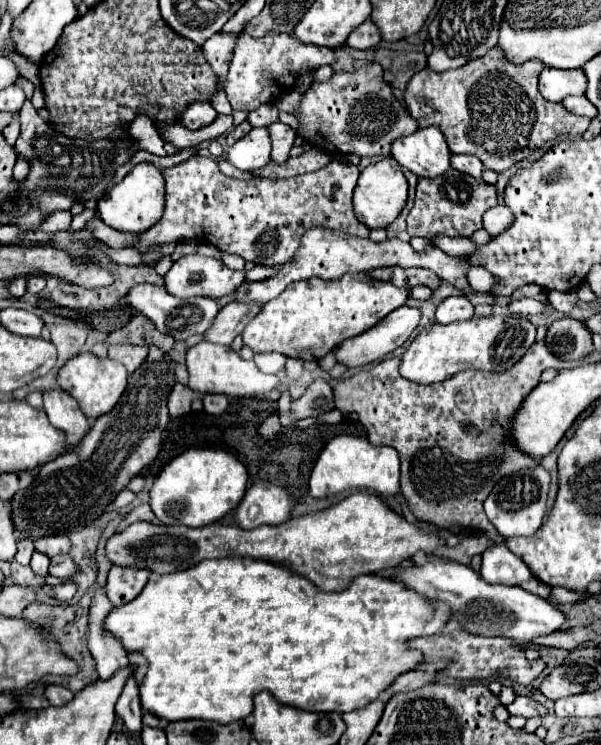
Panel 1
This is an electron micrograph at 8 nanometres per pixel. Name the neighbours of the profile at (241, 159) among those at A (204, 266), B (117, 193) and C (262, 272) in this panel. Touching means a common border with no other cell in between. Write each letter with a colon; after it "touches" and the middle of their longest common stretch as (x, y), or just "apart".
A: apart
B: apart
C: apart

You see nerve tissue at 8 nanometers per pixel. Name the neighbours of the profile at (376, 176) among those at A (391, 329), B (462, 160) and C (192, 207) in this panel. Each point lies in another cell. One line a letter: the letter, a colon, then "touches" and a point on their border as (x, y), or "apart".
A: apart
B: apart
C: touches (353, 205)

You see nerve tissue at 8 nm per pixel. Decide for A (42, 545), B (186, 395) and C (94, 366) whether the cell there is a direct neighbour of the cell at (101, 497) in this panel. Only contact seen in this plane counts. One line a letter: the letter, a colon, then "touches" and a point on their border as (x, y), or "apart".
A: touches (51, 534)
B: touches (167, 399)
C: touches (116, 404)

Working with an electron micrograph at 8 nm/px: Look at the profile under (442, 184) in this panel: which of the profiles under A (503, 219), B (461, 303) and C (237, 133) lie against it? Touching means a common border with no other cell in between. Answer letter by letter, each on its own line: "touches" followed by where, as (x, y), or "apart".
A: touches (484, 214)
B: apart
C: apart

